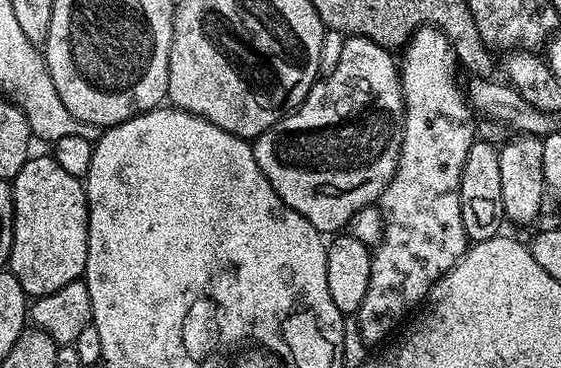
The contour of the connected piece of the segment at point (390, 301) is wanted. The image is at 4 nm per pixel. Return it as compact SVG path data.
M418 28L405 45L403 55L405 57L399 60L401 93L405 99L403 146L395 174L379 201L385 223L385 238L372 249L371 282L367 282L363 306L359 306L355 314L357 329L366 346L380 345L384 336L392 337L398 331L397 323L413 307L416 309L424 305L433 283L447 275L465 257L465 250L471 244L467 230L463 230L463 206L459 206L459 198L467 154L479 128L475 120L473 124L475 112L462 85L461 88L457 85L457 56L449 39L437 28Z

